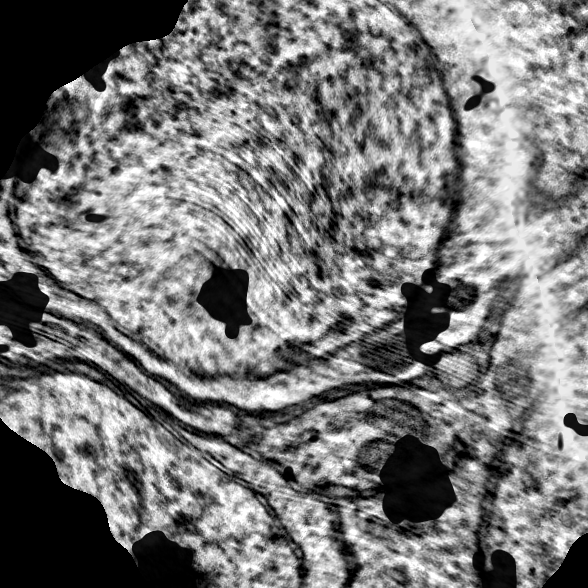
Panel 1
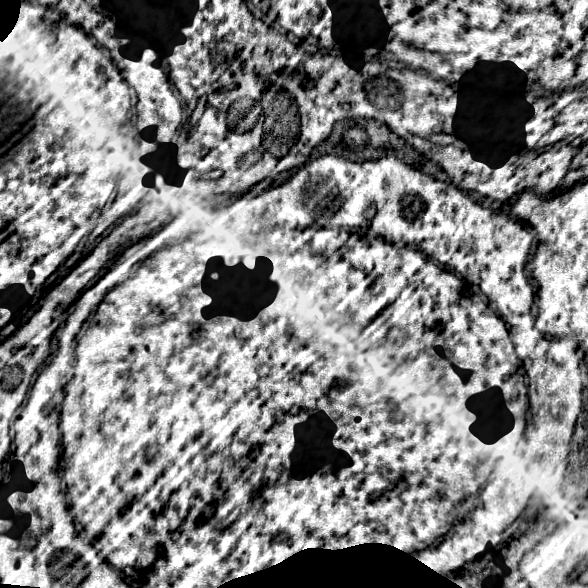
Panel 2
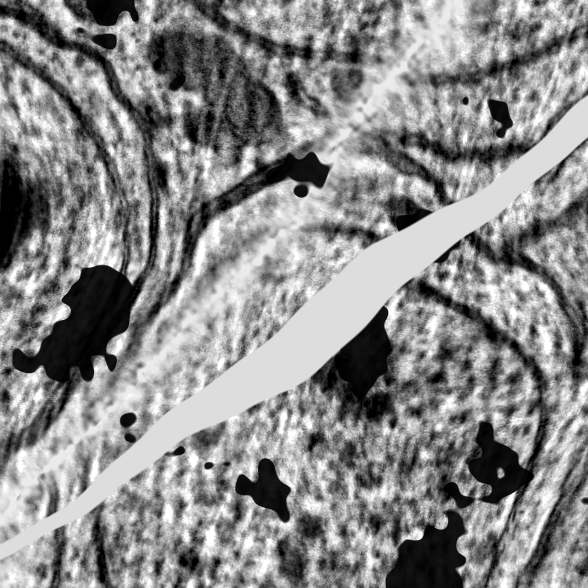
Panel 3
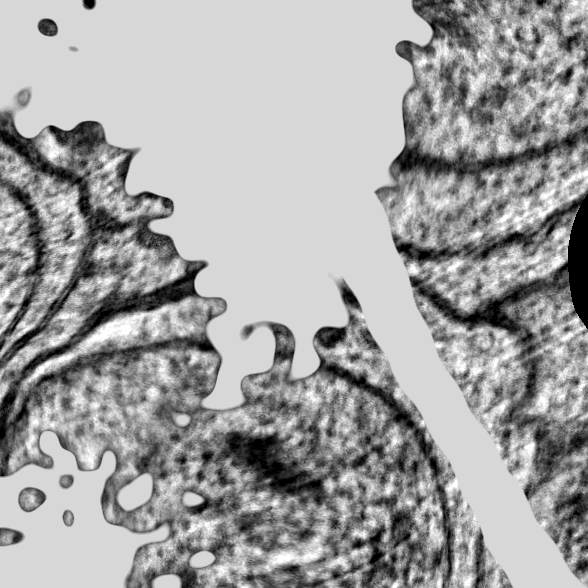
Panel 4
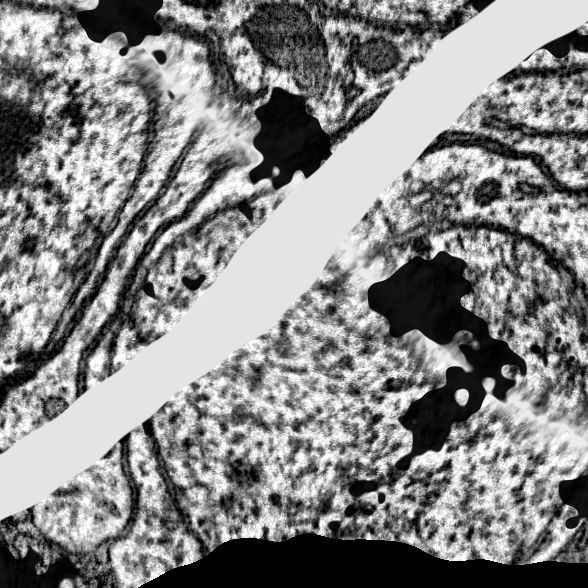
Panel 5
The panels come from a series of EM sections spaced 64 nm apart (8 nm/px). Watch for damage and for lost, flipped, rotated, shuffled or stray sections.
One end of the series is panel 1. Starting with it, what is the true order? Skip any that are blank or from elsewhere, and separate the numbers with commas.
1, 2, 3, 4, 5

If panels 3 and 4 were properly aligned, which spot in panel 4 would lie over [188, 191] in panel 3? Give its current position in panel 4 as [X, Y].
[111, 284]

